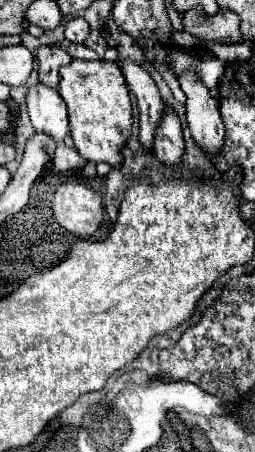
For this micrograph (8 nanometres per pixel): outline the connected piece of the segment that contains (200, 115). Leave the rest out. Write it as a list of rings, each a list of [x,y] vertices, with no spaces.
[[[196,71],[180,75],[180,87],[186,93],[186,119],[196,145],[206,155],[216,155],[224,143],[224,123],[218,111],[218,101],[200,81]]]

